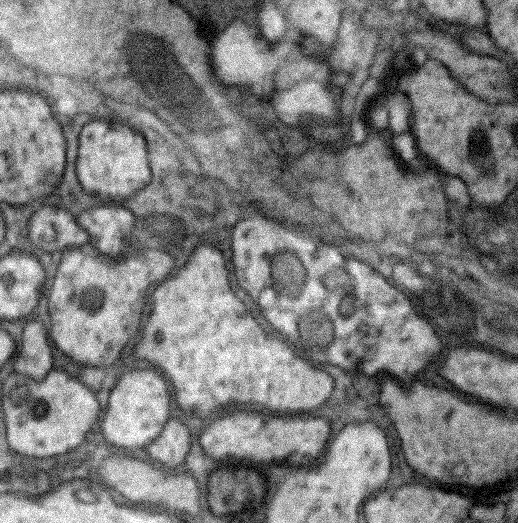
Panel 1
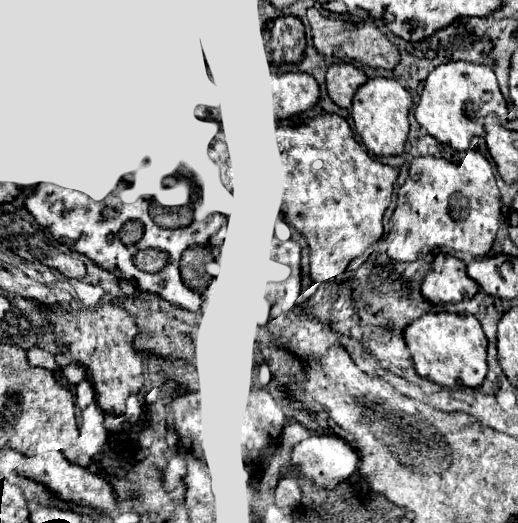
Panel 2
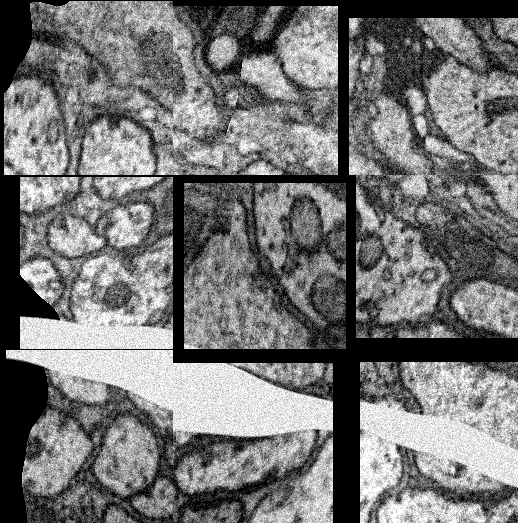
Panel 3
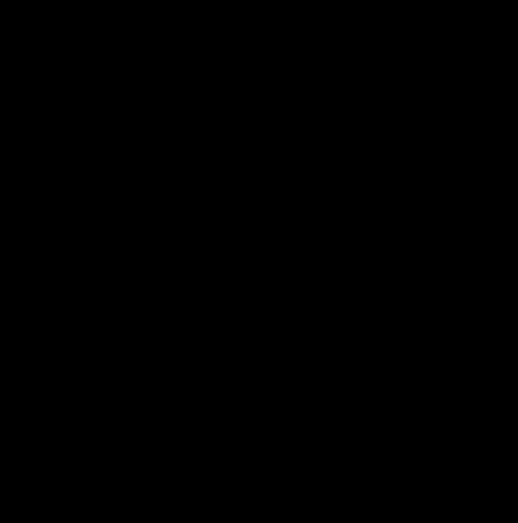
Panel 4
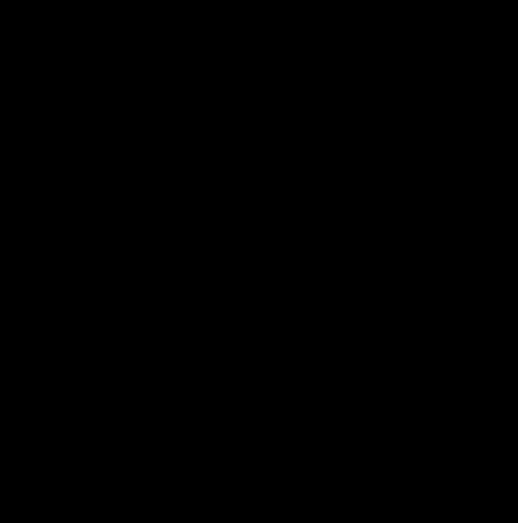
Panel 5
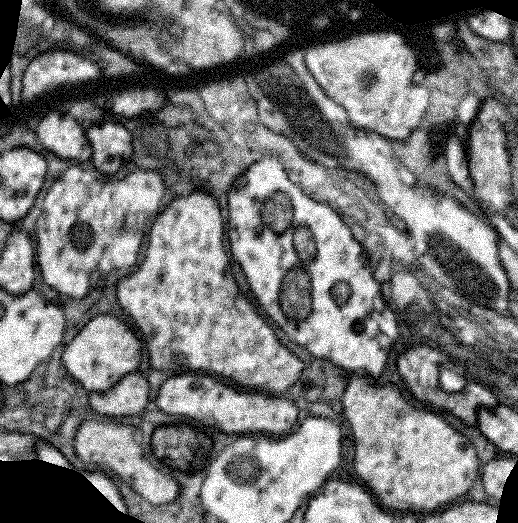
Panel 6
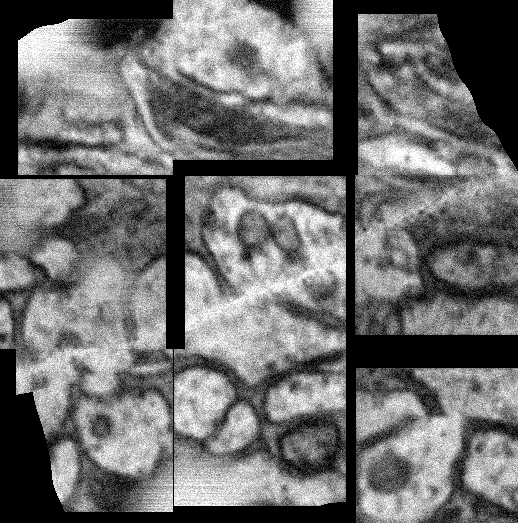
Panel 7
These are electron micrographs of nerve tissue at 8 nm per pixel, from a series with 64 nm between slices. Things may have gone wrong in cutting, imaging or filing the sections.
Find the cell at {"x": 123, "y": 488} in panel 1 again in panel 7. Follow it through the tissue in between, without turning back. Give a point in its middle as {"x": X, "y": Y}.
{"x": 258, "y": 479}

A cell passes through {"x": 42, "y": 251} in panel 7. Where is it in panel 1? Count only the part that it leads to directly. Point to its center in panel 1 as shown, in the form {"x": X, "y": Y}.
{"x": 110, "y": 228}

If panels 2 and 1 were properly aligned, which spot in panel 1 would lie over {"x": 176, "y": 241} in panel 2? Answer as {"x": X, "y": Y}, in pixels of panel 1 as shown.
{"x": 310, "y": 293}

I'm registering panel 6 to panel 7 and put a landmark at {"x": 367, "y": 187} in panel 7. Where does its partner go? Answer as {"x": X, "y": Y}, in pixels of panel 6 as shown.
{"x": 396, "y": 250}

